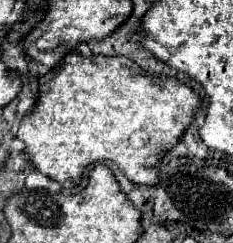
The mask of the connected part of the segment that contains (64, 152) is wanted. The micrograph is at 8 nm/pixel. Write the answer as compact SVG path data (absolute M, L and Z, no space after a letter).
M70 53L64 63L54 71L40 77L40 95L32 113L24 115L16 137L26 143L26 153L32 157L32 165L44 175L62 183L64 189L74 189L84 177L84 169L92 163L114 161L122 167L126 177L138 185L158 185L158 165L166 151L178 145L184 131L192 125L196 111L200 109L200 95L180 83L174 77L144 73L134 61L122 56L93 55L82 57Z

